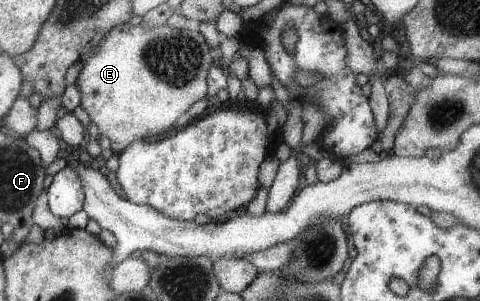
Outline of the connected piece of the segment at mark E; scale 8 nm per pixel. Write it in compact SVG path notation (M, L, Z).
M124 23L111 28L105 36L97 51L81 65L74 86L80 92L81 108L97 126L98 134L110 140L112 152L118 154L131 142L145 141L146 138L167 132L191 104L206 96L207 70L214 52L201 33L171 29L166 25L149 28L142 23L137 26Z

